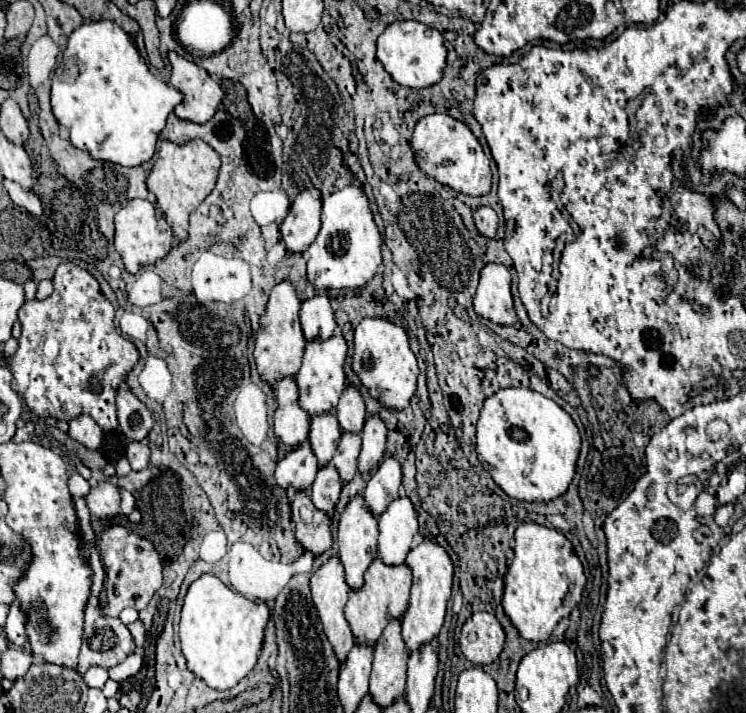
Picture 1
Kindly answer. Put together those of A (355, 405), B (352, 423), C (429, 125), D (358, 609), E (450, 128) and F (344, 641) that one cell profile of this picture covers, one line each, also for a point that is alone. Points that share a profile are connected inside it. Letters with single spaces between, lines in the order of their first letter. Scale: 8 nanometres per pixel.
A B
C E
D
F

